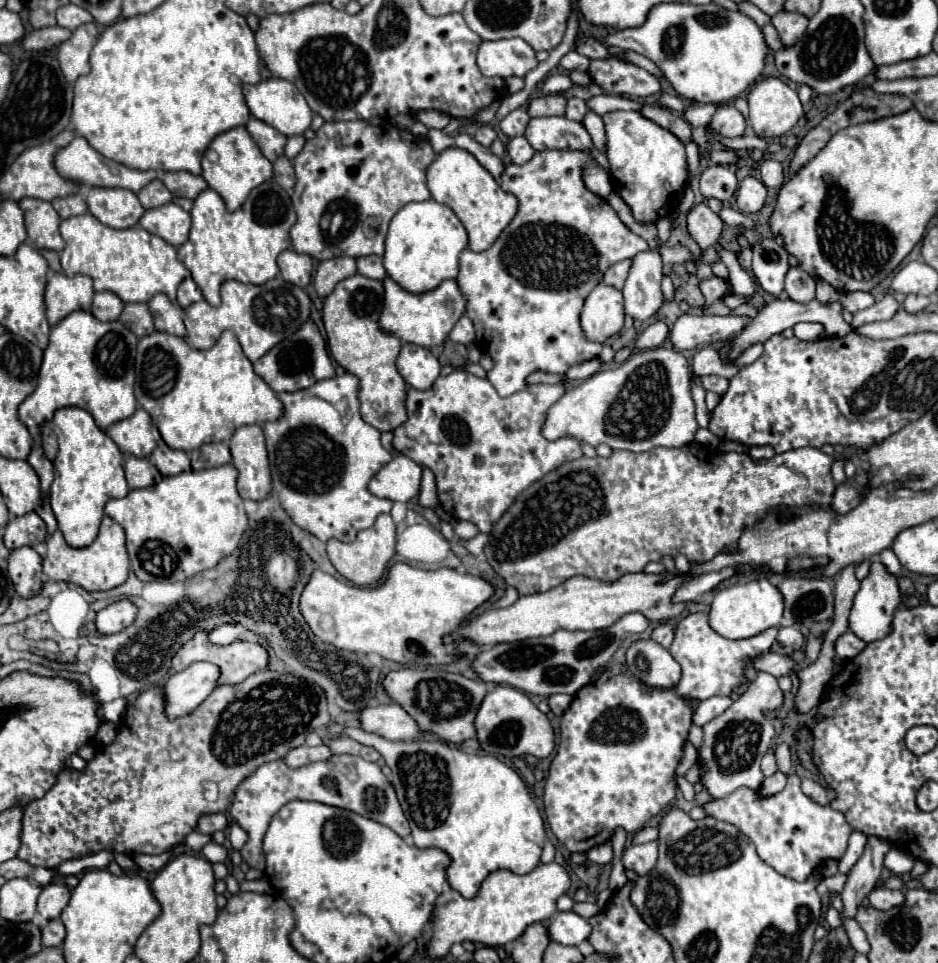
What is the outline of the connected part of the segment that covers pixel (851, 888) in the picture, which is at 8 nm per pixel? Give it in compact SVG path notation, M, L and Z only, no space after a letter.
M868 837L868 843L864 847L862 857L848 873L848 881L842 891L842 903L844 903L844 915L854 917L858 905L862 899L874 889L874 885L880 879L880 871L884 865L884 855L890 851L890 841L880 837Z

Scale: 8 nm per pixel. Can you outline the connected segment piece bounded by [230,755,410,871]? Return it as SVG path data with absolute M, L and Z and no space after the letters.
M332 755L328 761L322 761L322 763L318 761L318 763L292 769L282 759L278 759L278 761L264 763L260 769L256 769L250 777L246 777L238 785L234 793L230 815L248 833L248 841L240 849L240 853L250 867L264 871L266 861L262 851L262 839L266 835L270 819L278 813L282 805L294 799L306 799L306 801L318 801L332 807L342 807L390 827L400 837L410 835L410 825L396 799L394 787L390 785L390 781L384 777L384 773L376 763L370 763L354 755Z

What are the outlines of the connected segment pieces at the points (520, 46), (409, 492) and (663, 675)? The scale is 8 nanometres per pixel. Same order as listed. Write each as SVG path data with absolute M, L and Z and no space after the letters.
M522 39L482 41L478 49L478 67L486 77L508 79L512 75L524 77L538 65L536 51Z
M394 455L368 483L370 493L390 501L410 501L418 495L422 467L406 455Z
M652 639L634 641L626 651L626 665L632 675L650 687L668 689L680 679L678 661Z

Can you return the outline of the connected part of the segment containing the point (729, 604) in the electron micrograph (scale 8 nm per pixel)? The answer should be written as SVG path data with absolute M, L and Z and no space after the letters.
M768 579L740 581L736 585L724 587L714 595L710 609L710 627L726 639L748 639L770 627L778 627L784 613L782 593Z

